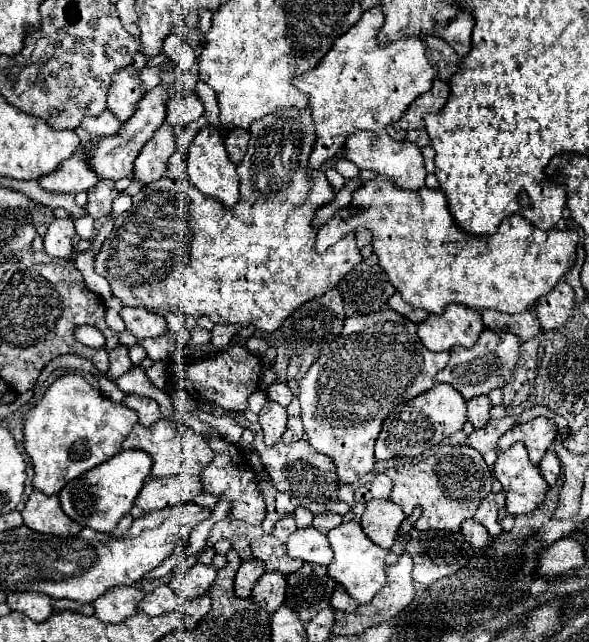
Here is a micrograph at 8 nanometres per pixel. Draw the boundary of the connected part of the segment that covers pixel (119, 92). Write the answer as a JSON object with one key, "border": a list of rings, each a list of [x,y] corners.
{"border":[[[128,66],[114,74],[114,84],[108,92],[108,110],[114,112],[114,116],[120,118],[120,122],[126,122],[134,114],[144,94],[146,90],[142,88],[142,80],[136,68]]]}

